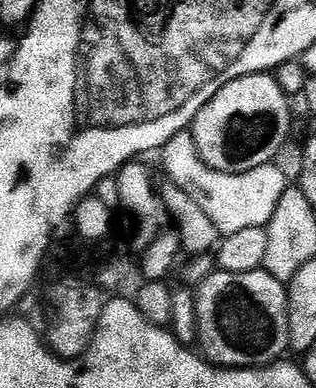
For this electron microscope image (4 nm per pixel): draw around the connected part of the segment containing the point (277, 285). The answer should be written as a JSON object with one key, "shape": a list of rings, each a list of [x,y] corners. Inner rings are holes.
{"shape":[[[215,269],[214,274],[205,278],[201,286],[197,287],[194,307],[198,317],[197,345],[215,367],[271,366],[285,355],[282,353],[290,350],[287,287],[265,269],[252,272],[224,272]]]}

